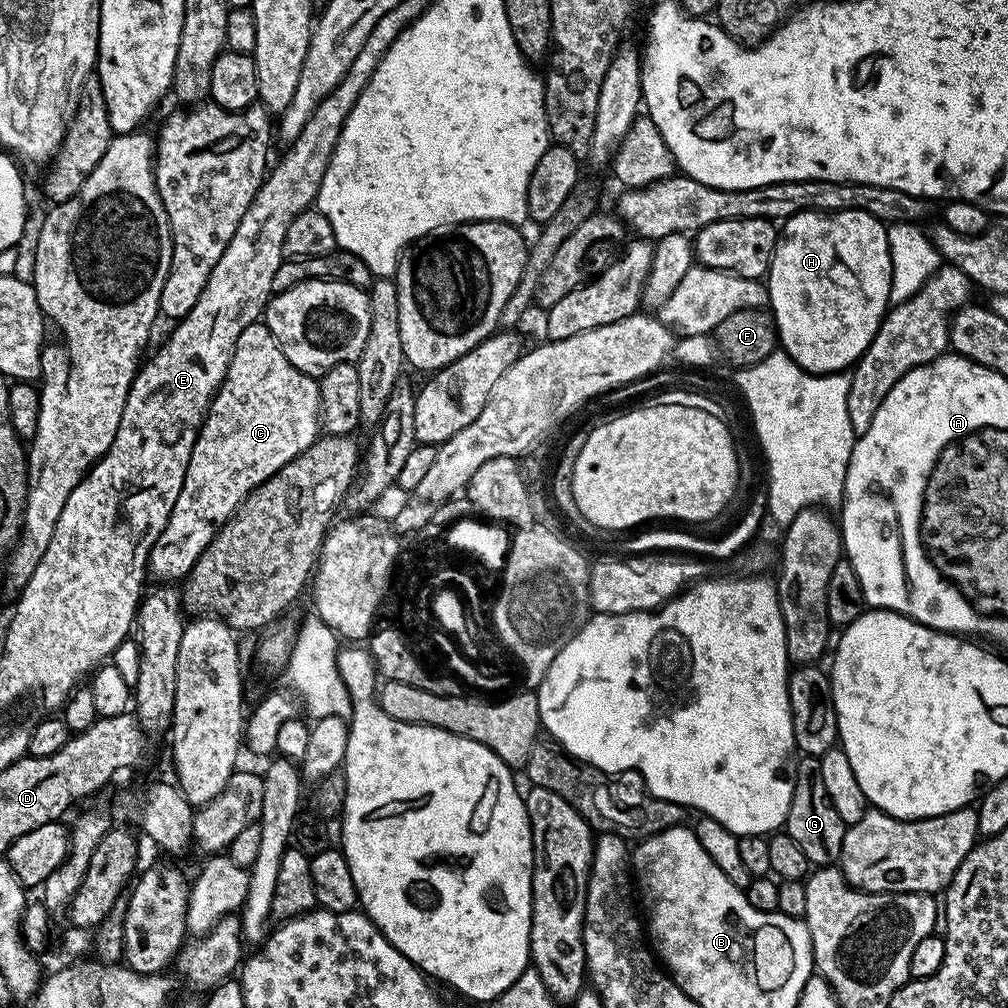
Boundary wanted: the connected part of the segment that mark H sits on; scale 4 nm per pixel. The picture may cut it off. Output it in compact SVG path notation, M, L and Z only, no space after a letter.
M862 210L800 212L788 217L766 277L767 307L776 320L779 347L808 372L851 369L888 315L891 281L885 221Z

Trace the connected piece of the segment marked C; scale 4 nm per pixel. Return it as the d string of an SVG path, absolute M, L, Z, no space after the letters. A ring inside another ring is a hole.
M263 322L246 326L246 330L238 334L226 378L212 397L208 414L200 425L200 433L196 435L178 502L174 502L174 510L170 510L166 530L162 530L158 542L148 555L148 572L156 575L160 582L183 581L198 562L202 550L210 546L219 528L236 512L236 507L258 485L266 482L266 478L270 478L278 470L282 470L282 466L303 454L321 432L320 385L317 377L307 376L292 365L290 358L282 354L278 342Z

